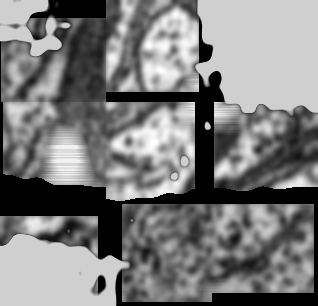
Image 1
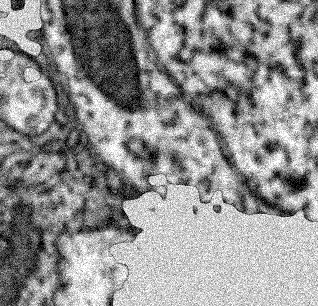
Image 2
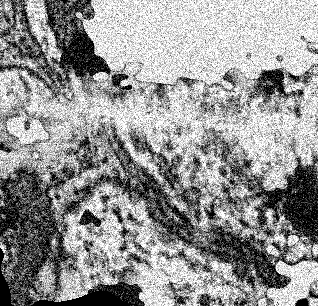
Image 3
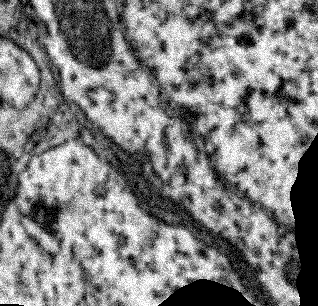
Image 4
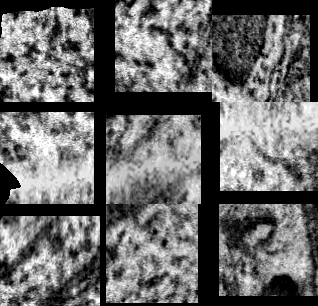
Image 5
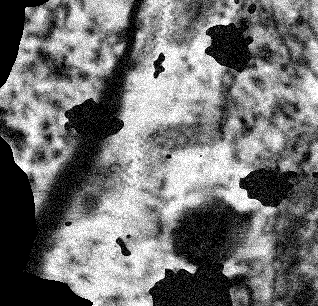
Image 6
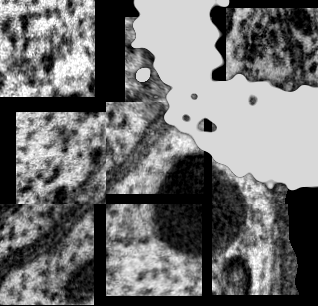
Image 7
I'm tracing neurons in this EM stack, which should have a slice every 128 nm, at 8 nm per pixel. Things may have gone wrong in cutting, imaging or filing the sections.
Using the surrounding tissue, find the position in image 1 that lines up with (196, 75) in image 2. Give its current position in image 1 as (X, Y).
(10, 73)

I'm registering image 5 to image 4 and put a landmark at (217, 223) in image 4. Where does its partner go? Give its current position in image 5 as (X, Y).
(79, 266)

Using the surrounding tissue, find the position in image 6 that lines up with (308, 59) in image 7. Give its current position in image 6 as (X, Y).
(306, 64)

